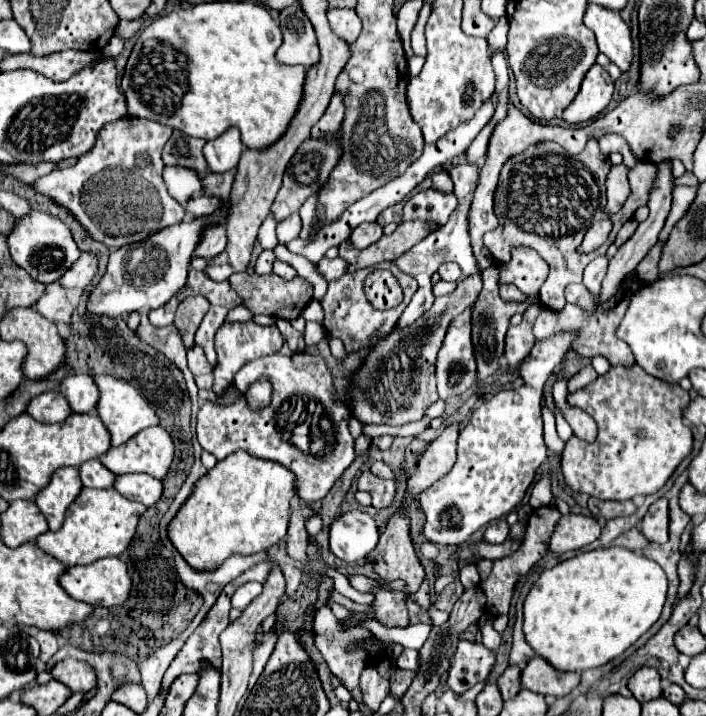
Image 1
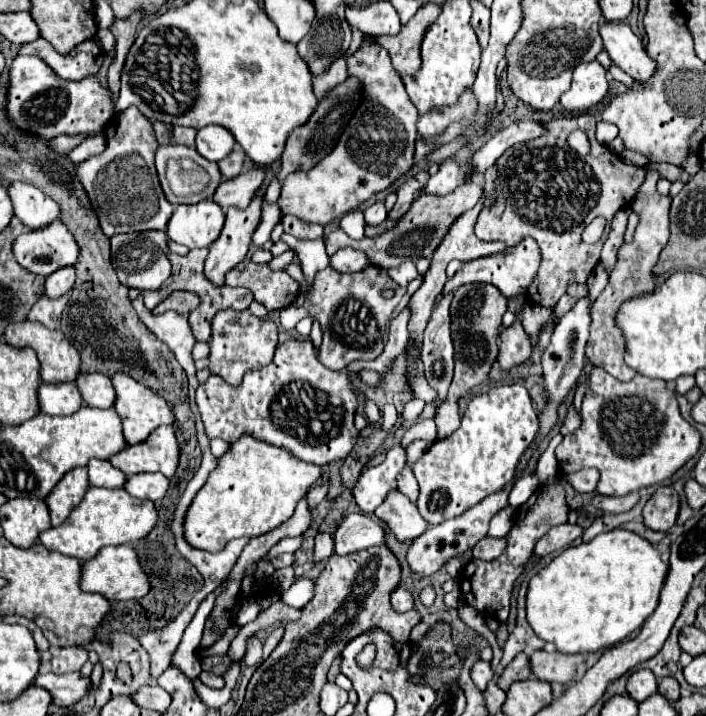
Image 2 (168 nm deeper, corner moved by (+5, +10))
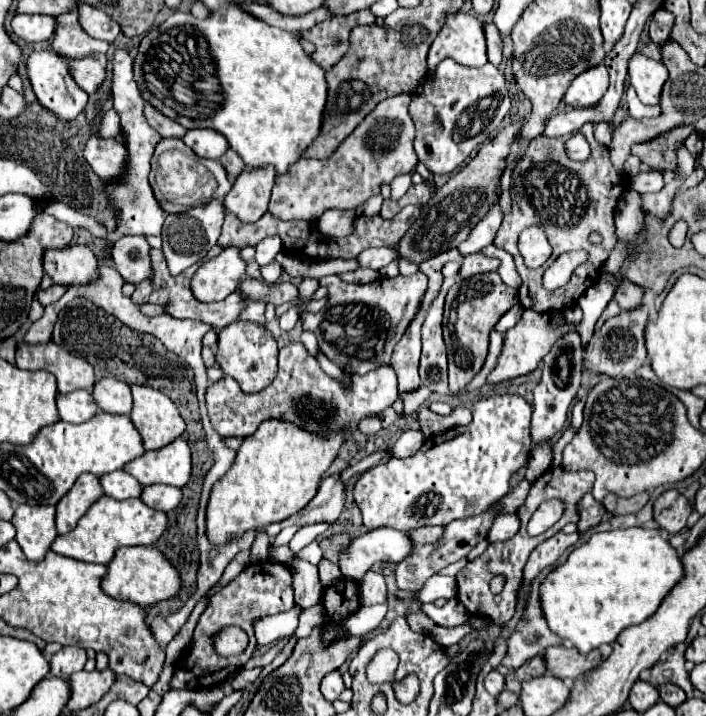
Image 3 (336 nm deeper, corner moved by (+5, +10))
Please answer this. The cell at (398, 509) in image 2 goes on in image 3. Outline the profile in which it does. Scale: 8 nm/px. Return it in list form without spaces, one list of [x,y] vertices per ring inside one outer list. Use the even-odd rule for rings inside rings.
[[[426,526],[420,530],[412,530],[412,534],[408,534],[416,544],[434,544],[440,540],[440,536],[444,534],[442,526]]]

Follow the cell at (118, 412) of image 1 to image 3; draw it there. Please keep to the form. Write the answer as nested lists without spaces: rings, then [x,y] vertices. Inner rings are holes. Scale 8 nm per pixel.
[[[132,386],[134,410],[130,414],[134,426],[144,438],[146,450],[160,450],[182,436],[186,422],[176,404],[162,392],[144,386]]]

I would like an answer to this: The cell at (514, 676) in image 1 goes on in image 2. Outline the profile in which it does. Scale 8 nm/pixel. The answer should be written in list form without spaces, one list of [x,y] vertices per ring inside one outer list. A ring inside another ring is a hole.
[[[518,654],[504,670],[502,674],[498,676],[498,686],[502,690],[508,690],[512,682],[518,682],[518,680],[526,680],[530,678],[530,666],[528,666],[528,656],[526,654]]]

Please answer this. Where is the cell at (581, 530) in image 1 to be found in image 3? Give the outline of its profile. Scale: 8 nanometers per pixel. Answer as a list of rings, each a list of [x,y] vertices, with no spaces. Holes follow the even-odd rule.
[[[558,532],[558,534],[554,534],[552,538],[548,538],[546,542],[542,542],[542,544],[530,554],[530,558],[528,558],[526,566],[524,566],[522,584],[524,584],[526,588],[530,588],[532,580],[534,580],[544,568],[554,566],[554,564],[560,560],[560,556],[564,554],[564,550],[570,548],[570,546],[574,546],[576,542],[578,542],[578,532],[574,532],[574,534]]]

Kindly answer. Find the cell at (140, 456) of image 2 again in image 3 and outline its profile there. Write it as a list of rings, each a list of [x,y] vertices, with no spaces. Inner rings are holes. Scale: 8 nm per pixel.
[[[176,438],[176,442],[136,458],[136,462],[130,462],[124,470],[132,474],[142,486],[170,484],[184,488],[192,474],[190,446],[184,438]]]

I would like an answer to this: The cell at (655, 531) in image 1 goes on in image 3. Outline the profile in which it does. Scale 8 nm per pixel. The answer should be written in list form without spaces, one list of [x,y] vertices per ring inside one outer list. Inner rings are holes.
[[[668,490],[654,502],[654,520],[668,534],[680,532],[686,526],[690,512],[690,502],[678,490]]]

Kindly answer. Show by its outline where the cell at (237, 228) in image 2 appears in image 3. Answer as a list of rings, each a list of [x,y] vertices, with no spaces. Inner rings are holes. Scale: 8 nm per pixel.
[[[240,248],[222,250],[214,260],[202,264],[192,278],[192,294],[200,302],[218,302],[232,294],[244,278],[246,262],[240,258]]]

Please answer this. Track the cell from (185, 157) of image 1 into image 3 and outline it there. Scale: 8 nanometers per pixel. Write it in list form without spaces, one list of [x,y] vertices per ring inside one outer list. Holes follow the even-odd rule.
[[[152,104],[144,106],[144,116],[148,120],[148,124],[162,136],[162,138],[182,138],[182,134],[186,134],[186,128],[180,126],[178,122],[174,122],[172,118],[160,114]]]

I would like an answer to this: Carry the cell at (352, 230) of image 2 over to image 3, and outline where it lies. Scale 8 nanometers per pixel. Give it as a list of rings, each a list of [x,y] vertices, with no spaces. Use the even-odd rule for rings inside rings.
[[[328,210],[320,216],[318,224],[322,234],[328,236],[348,236],[352,232],[352,222],[354,222],[356,214],[352,210]]]

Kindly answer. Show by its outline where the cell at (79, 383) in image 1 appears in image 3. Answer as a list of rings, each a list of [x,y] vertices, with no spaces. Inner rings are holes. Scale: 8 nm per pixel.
[[[116,378],[98,380],[92,394],[98,406],[108,414],[130,414],[132,412],[130,386]]]

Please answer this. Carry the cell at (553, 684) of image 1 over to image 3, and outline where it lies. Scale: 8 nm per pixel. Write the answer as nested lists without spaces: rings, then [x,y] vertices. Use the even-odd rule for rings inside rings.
[[[550,646],[544,658],[546,658],[548,670],[562,680],[576,680],[584,672],[588,672],[590,668],[602,662],[602,656],[598,650],[584,656],[576,648],[566,648],[566,646]]]

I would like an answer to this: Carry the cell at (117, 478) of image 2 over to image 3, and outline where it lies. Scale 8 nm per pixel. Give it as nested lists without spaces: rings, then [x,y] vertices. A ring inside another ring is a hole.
[[[118,470],[116,474],[106,474],[100,478],[106,496],[114,500],[128,500],[128,498],[140,498],[142,484],[138,484],[136,478],[132,478],[128,472]]]

